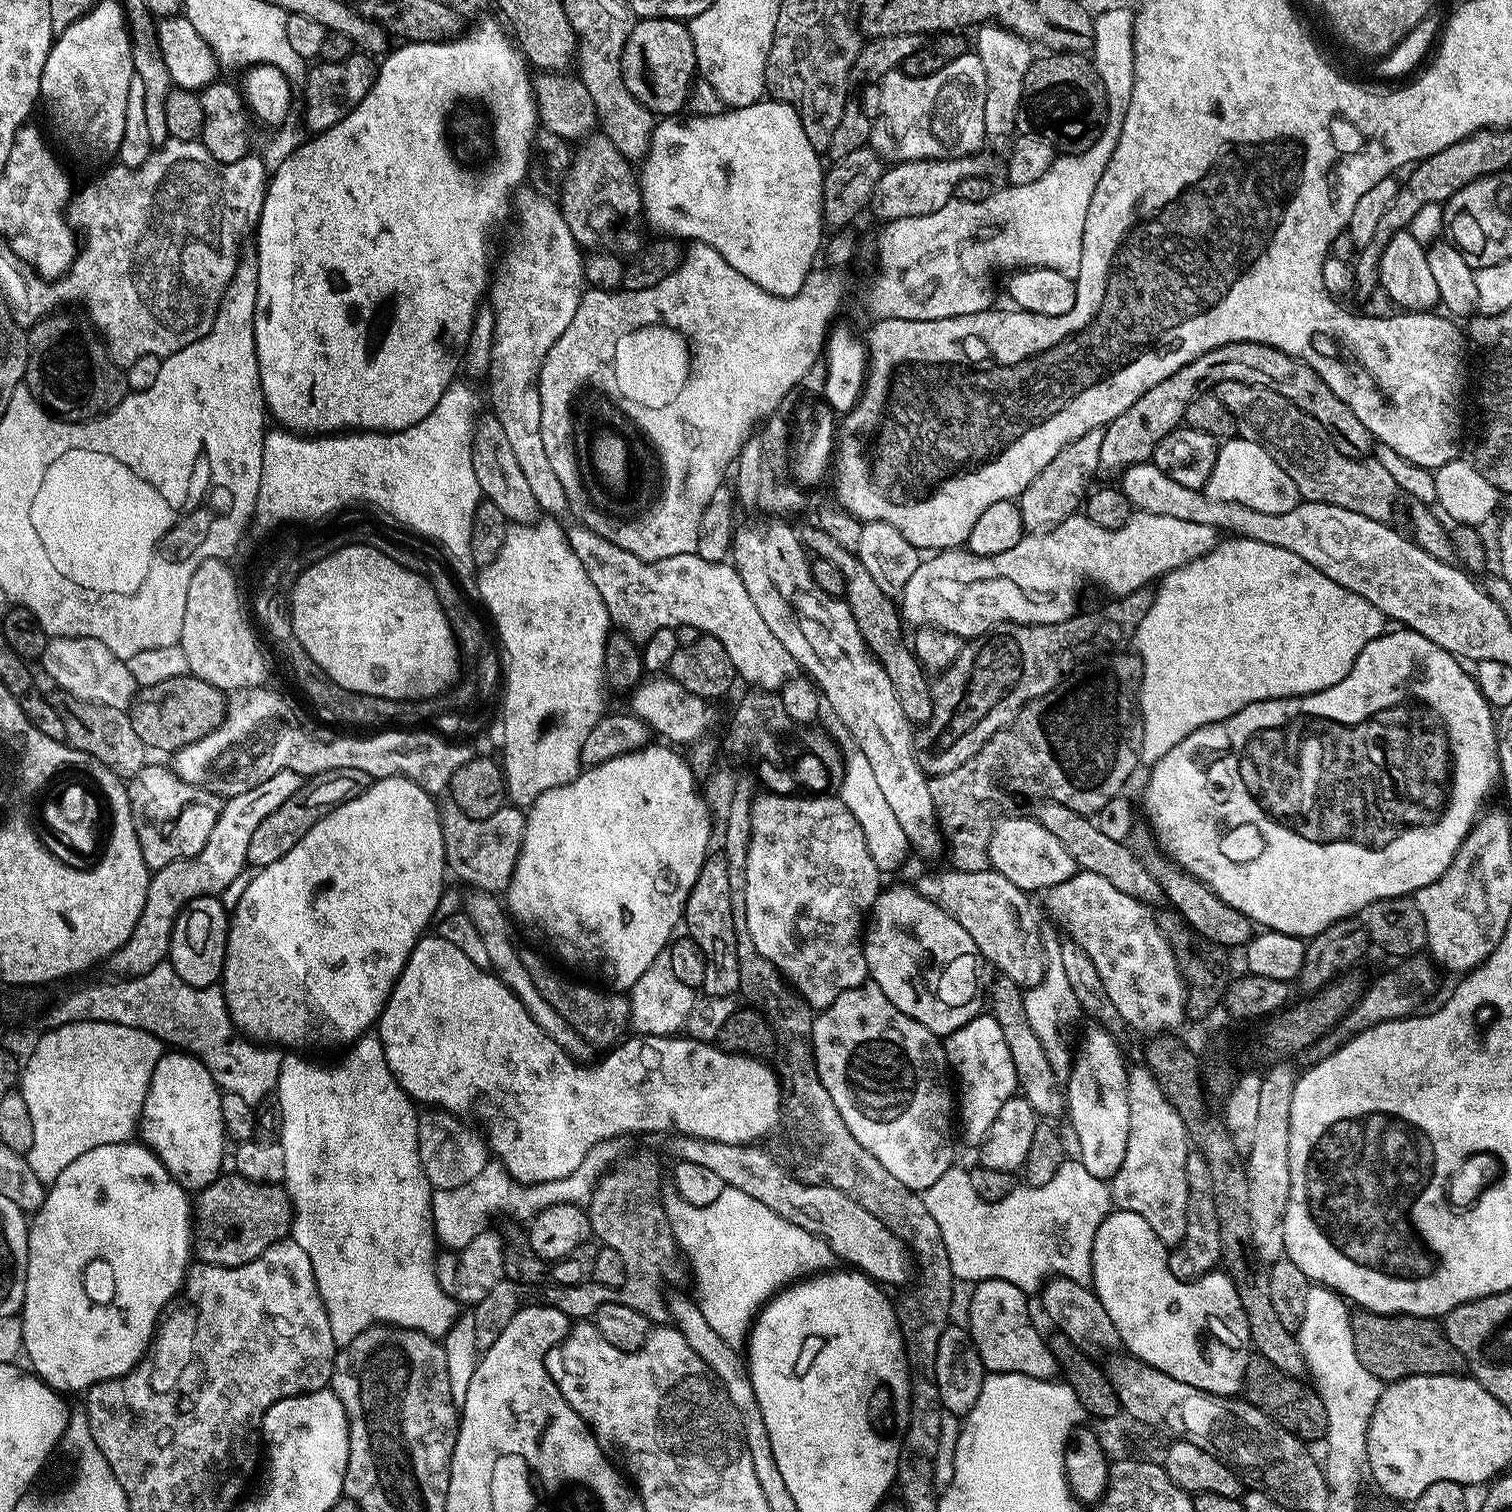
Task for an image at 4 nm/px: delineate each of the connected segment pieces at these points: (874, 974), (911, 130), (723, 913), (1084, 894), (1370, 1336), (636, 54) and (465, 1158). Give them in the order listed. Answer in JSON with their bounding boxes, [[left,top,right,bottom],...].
[[863,884,981,1038],[868,54,986,162],[682,854,740,997],[1043,871,1186,1034],[1352,1310,1465,1382],[620,18,697,118],[418,1110,490,1189]]

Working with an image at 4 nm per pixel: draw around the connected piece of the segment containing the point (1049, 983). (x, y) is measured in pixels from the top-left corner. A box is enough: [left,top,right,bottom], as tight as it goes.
[1024,925,1082,1082]

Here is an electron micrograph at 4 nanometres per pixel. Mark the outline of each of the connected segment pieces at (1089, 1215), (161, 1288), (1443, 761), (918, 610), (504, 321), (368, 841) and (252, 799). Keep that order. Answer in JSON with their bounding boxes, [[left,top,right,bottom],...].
[[922,1158,1114,1294],[19,1142,194,1393],[1144,630,1501,938],[898,510,1218,638],[488,186,586,514],[222,776,446,1050],[110,770,302,978]]

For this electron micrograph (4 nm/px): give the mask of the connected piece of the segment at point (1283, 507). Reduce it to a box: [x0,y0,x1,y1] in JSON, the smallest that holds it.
[1206,438,1301,514]

